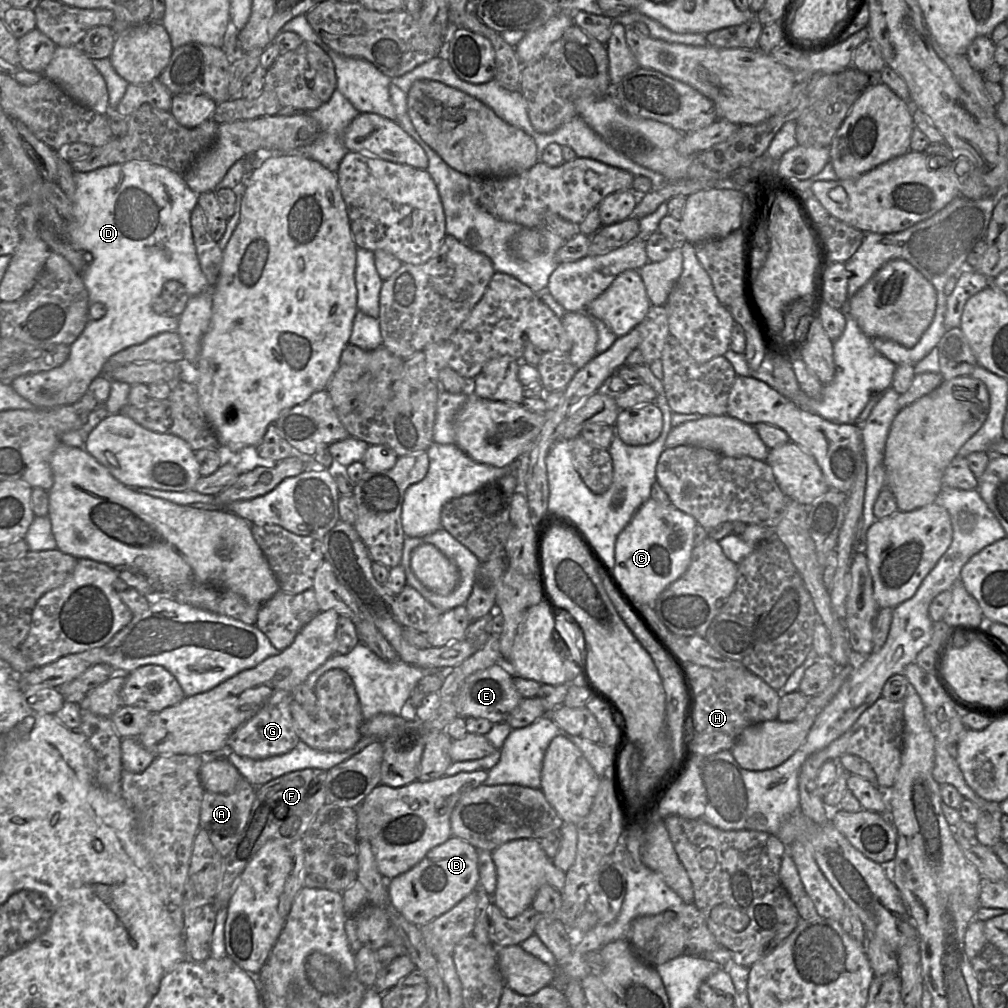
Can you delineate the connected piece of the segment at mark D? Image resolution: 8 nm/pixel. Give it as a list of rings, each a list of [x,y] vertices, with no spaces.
[[[132,160],[89,172],[74,171],[73,177],[76,191],[72,200],[72,217],[66,224],[67,232],[75,248],[92,255],[92,261],[82,273],[82,280],[88,291],[89,304],[103,303],[106,314],[99,320],[87,322],[82,333],[70,345],[69,357],[61,366],[13,380],[12,388],[37,408],[77,403],[112,355],[157,334],[177,331],[179,317],[159,315],[153,310],[153,302],[161,295],[167,281],[181,282],[191,297],[210,290],[197,257],[191,228],[191,214],[199,195],[190,189],[182,174],[148,161]]]

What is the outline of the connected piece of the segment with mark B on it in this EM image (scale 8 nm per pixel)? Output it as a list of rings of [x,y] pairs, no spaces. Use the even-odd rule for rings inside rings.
[[[451,836],[446,842],[434,847],[409,871],[388,880],[388,893],[392,905],[409,922],[421,927],[443,915],[473,892],[479,885],[479,851],[467,841]]]

